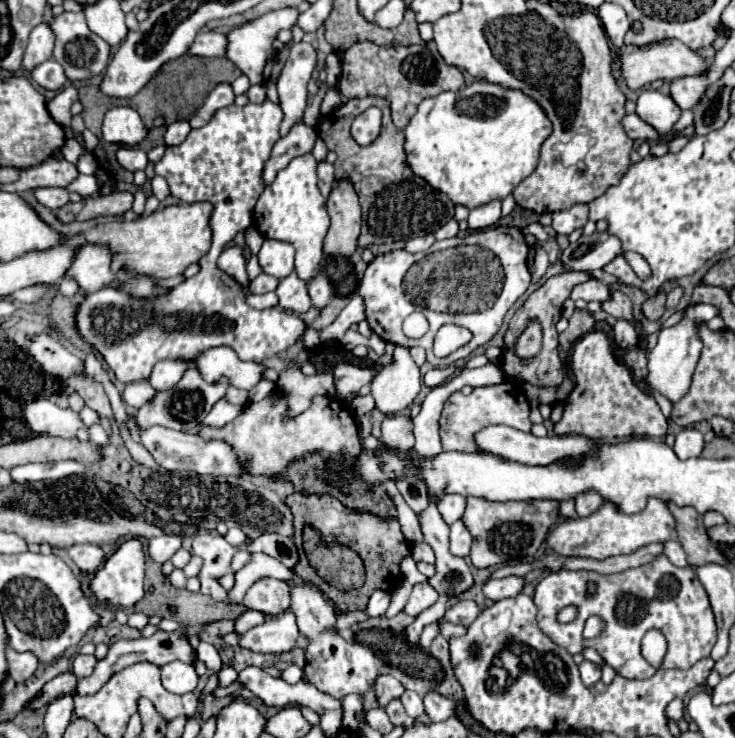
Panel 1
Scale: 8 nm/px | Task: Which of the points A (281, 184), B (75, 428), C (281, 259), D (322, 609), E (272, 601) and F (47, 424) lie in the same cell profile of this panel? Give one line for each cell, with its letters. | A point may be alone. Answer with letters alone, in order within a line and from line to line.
A
B F
C
D
E

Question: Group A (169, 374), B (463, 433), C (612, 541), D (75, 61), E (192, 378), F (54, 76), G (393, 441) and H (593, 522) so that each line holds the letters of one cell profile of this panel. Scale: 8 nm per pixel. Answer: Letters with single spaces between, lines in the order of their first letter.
A
B
C H
D
E
F
G

